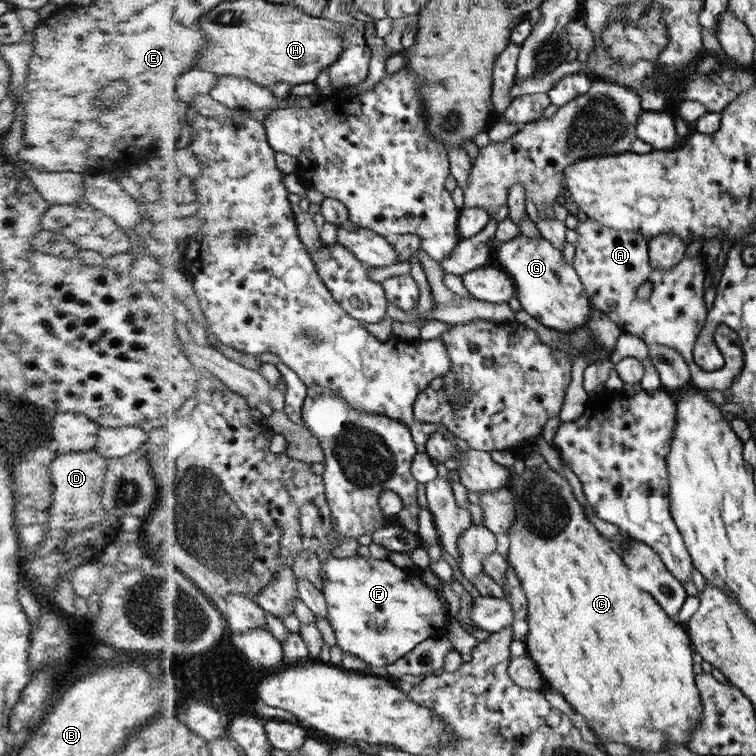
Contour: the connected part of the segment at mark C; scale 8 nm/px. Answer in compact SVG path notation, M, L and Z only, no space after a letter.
M544 461L542 466L532 466L525 468L522 475L514 474L514 482L507 488L516 500L516 521L514 525L508 529L507 536L510 540L508 549L508 562L510 567L515 570L516 576L522 584L522 588L527 598L527 623L528 634L524 642L526 643L527 654L532 657L537 665L539 672L548 681L552 689L564 697L566 702L572 705L574 711L578 712L586 718L588 727L592 728L604 742L622 742L622 744L630 747L635 752L649 751L666 752L667 745L670 743L683 745L690 743L691 732L698 727L700 721L703 720L703 704L700 704L701 696L698 696L699 688L696 688L696 680L694 680L694 668L692 668L692 642L688 638L684 626L676 626L664 612L662 605L652 596L652 593L646 592L636 587L631 581L628 565L622 560L620 554L616 554L612 550L612 546L608 544L607 538L602 538L596 530L596 526L586 516L584 506L580 506L580 502L576 500L572 486L566 479L564 472L553 472L552 468Z

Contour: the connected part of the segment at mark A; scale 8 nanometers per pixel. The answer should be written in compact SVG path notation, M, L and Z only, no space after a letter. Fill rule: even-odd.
M588 219L580 221L575 231L577 238L573 268L578 273L580 280L583 281L584 288L596 309L605 312L607 317L610 317L616 325L622 326L623 333L641 338L646 344L660 344L660 346L678 351L678 354L684 358L689 366L691 383L697 387L704 390L720 390L724 393L732 384L736 383L746 363L742 343L740 344L738 336L734 338L738 342L738 344L734 344L734 352L724 352L726 368L720 366L720 370L716 370L716 372L713 372L713 369L705 370L694 359L695 344L698 342L700 332L703 331L708 317L708 308L706 308L704 301L704 289L708 284L707 270L709 268L705 265L704 259L699 256L692 258L685 255L679 264L670 269L655 269L655 266L651 265L650 240L638 232L615 230L600 224L599 221ZM644 281L652 283L652 296L648 300L636 300L636 289Z

